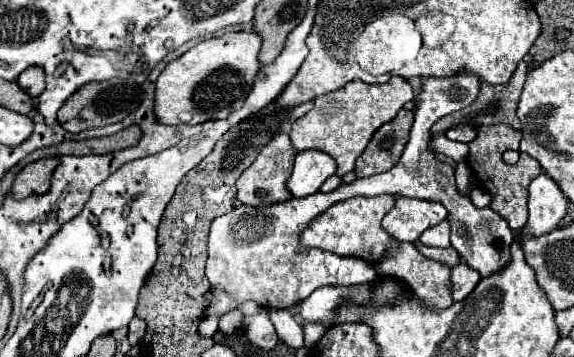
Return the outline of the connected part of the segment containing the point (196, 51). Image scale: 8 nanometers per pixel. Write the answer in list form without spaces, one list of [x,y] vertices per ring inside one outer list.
[[[254,31],[226,33],[222,37],[202,41],[190,51],[186,51],[182,57],[170,61],[156,81],[156,101],[154,101],[156,119],[162,125],[198,125],[206,121],[226,119],[232,111],[244,105],[246,95],[252,89],[252,81],[260,69],[260,61],[258,61],[260,45],[262,45],[262,39]]]

